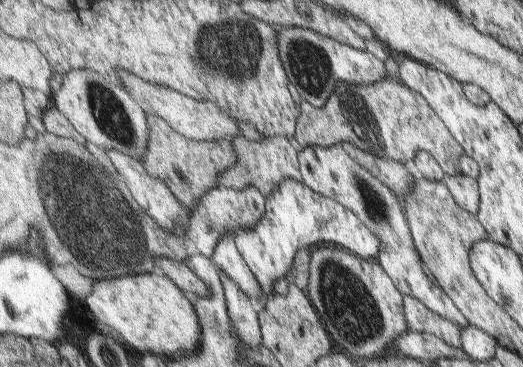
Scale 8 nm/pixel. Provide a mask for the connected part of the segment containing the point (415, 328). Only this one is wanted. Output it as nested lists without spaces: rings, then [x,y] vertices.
[[[406,297],[406,318],[411,332],[433,334],[457,349],[462,347],[462,327],[435,313],[419,299]]]

